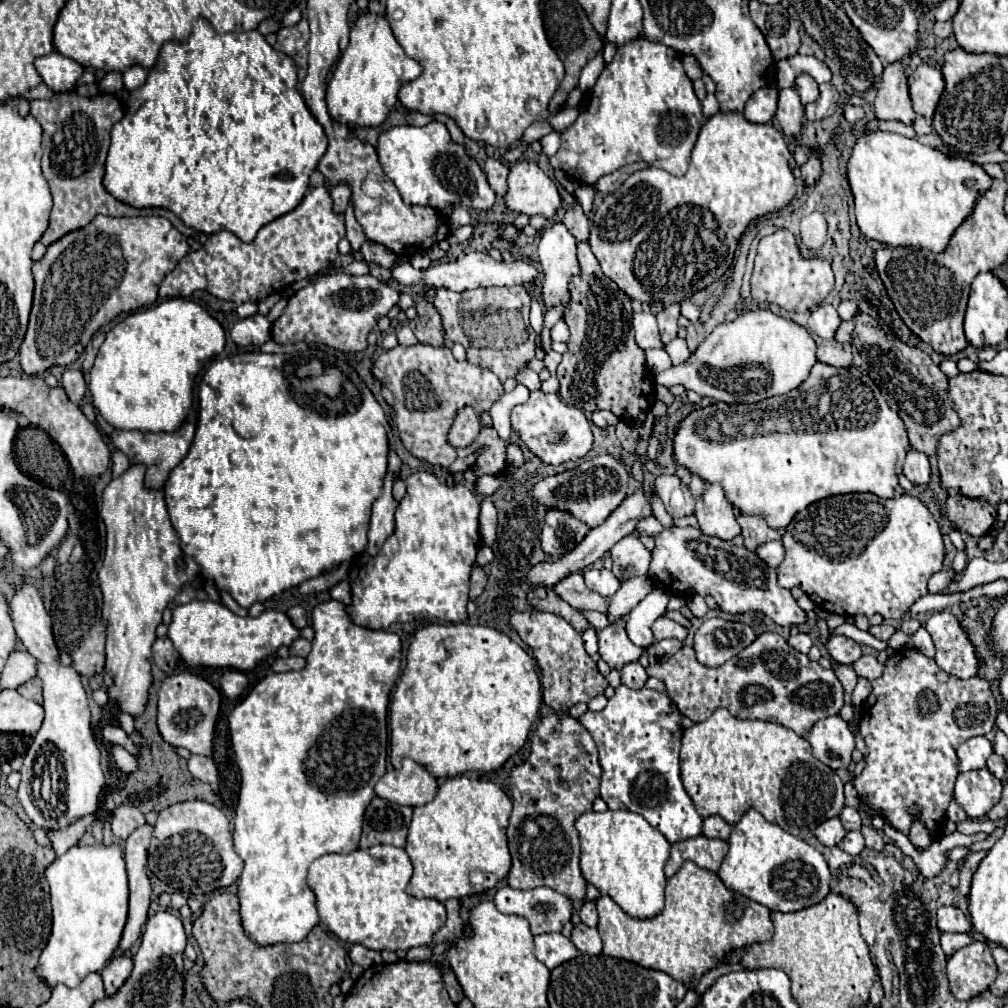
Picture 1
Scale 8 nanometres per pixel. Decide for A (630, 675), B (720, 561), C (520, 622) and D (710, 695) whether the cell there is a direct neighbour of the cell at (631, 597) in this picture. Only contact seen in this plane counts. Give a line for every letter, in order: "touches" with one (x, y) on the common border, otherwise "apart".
A: apart
B: touches (651, 579)
C: apart
D: apart

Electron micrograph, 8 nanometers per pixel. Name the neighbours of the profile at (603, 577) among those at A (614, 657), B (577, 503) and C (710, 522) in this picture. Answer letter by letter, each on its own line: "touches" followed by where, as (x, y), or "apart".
A: apart
B: apart
C: apart

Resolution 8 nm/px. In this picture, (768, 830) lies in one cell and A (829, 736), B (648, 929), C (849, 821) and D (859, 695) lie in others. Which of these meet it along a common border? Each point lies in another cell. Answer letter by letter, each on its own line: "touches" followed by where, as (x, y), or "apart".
A: apart
B: touches (741, 893)
C: apart
D: apart

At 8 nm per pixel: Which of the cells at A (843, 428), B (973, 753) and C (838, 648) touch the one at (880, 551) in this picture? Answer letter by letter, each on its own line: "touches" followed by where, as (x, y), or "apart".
A: touches (839, 494)
B: apart
C: apart

